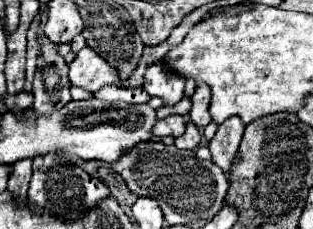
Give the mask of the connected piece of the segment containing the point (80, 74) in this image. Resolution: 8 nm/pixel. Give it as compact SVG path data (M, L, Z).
M83 47L71 61L69 83L91 93L106 85L125 85L121 83L119 71L101 59L91 47Z

